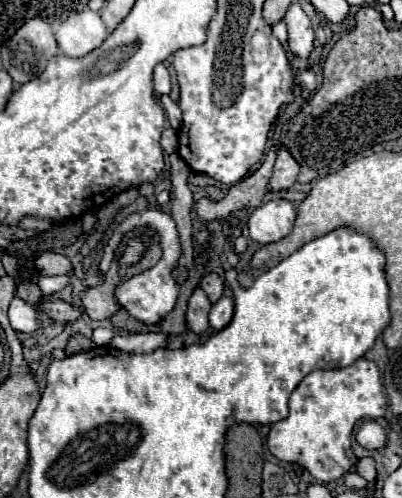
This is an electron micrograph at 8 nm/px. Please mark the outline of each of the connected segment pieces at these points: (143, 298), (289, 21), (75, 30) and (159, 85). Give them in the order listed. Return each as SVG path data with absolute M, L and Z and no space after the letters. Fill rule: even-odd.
M142 210L142 212L130 214L126 220L122 220L122 222L114 228L114 232L112 232L112 236L110 236L110 240L108 240L106 248L104 248L104 258L102 258L102 262L98 264L98 272L100 272L100 274L106 274L106 272L108 272L110 262L114 260L114 250L116 250L118 242L122 240L122 236L124 236L126 232L136 230L136 228L140 228L140 230L156 228L156 232L158 232L158 236L160 236L160 242L162 242L162 248L164 248L164 254L162 254L160 262L158 262L154 268L150 268L150 270L146 270L146 272L142 272L142 274L136 274L136 276L132 276L132 278L124 278L124 280L116 286L114 296L116 296L118 304L120 304L130 316L134 316L134 318L138 318L140 322L152 326L152 324L158 324L160 320L164 320L164 318L172 312L172 308L174 308L174 304L176 304L176 298L178 298L178 292L180 292L180 284L174 280L174 274L172 274L172 272L174 272L176 266L178 266L182 248L180 248L180 234L178 234L178 228L176 228L176 222L174 222L172 214L162 212L162 210Z
M292 2L284 22L288 26L288 46L290 50L300 56L300 58L308 58L312 52L312 42L314 42L314 28L310 18L306 16L306 12L300 8L298 2Z
M90 10L70 16L56 32L60 52L70 58L82 58L90 54L106 40L106 36L108 32L100 20L100 14Z
M158 64L154 68L154 92L158 96L170 94L170 74L168 74L168 68L164 64Z

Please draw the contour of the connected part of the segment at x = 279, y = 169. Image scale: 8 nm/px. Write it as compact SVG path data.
M286 148L280 150L276 164L274 164L274 174L268 182L268 190L270 192L280 192L280 190L288 190L294 182L296 182L296 174L298 174L298 164L296 160L288 154Z

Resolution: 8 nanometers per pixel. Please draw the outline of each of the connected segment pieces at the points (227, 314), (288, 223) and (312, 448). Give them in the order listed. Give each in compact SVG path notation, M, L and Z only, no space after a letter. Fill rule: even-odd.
M222 296L210 310L210 326L216 332L220 332L220 330L224 330L230 324L232 316L234 316L234 302L230 298Z
M268 200L256 208L248 220L250 238L258 244L272 244L288 236L296 220L296 210L288 200Z
M366 358L356 360L356 364L342 368L342 370L320 370L308 374L300 386L290 396L290 414L286 420L280 420L272 426L268 434L268 450L278 458L286 462L296 462L304 466L316 480L320 482L332 482L344 474L348 474L358 458L354 456L350 448L350 432L354 430L354 424L360 418L380 418L386 412L386 396L382 392L382 380L378 366Z

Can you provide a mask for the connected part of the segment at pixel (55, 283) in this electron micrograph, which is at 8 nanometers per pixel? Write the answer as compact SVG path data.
M42 276L38 280L42 294L54 294L54 292L62 290L66 284L68 284L68 276Z

